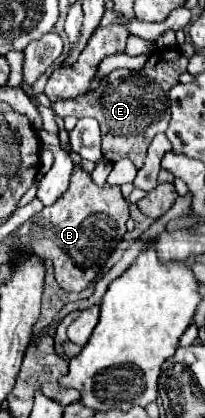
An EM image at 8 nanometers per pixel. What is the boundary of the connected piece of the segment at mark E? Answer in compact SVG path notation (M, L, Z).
M178 49L154 51L140 71L116 69L106 79L100 81L100 87L96 91L84 93L76 99L56 101L52 103L52 109L60 117L66 115L94 117L102 129L104 159L114 163L126 157L140 169L152 137L168 129L168 121L170 121L168 91L172 85L178 83L178 77L186 71L186 65L188 59Z

